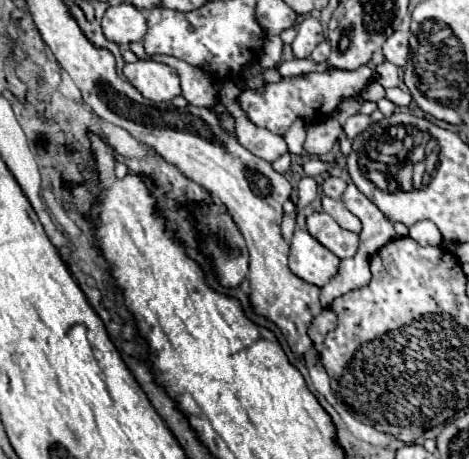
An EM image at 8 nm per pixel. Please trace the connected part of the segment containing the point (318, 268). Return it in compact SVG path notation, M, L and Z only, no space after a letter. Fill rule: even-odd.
M295 229L289 243L289 269L307 283L323 287L339 267L339 259L323 247L309 231Z

